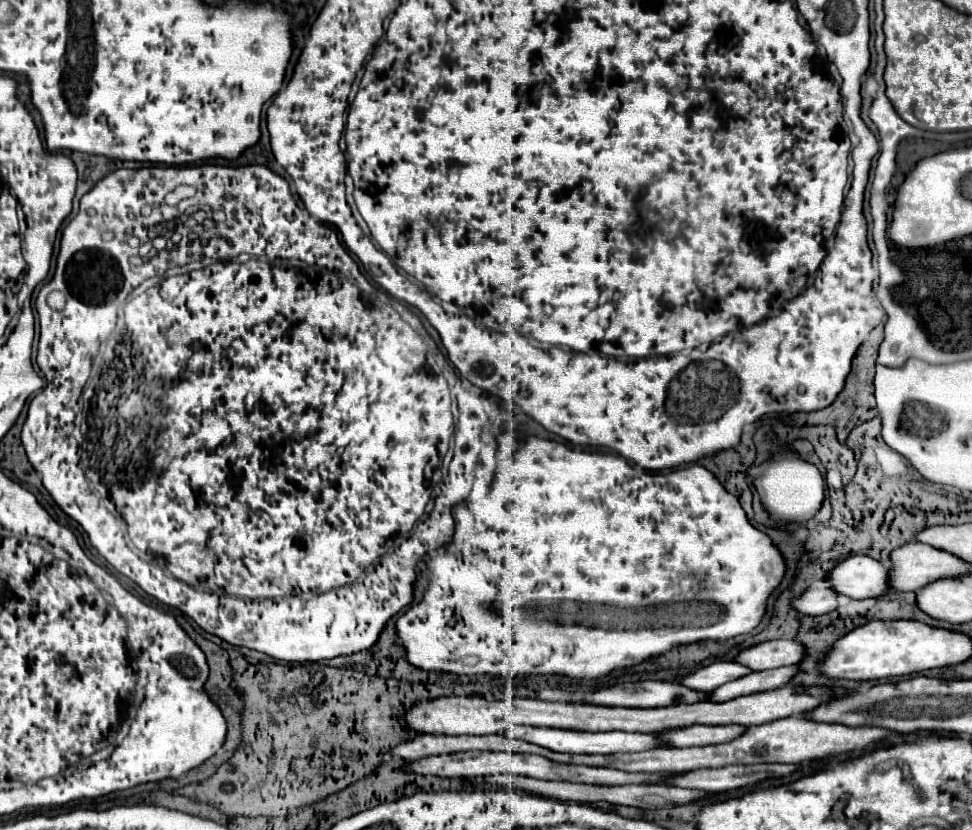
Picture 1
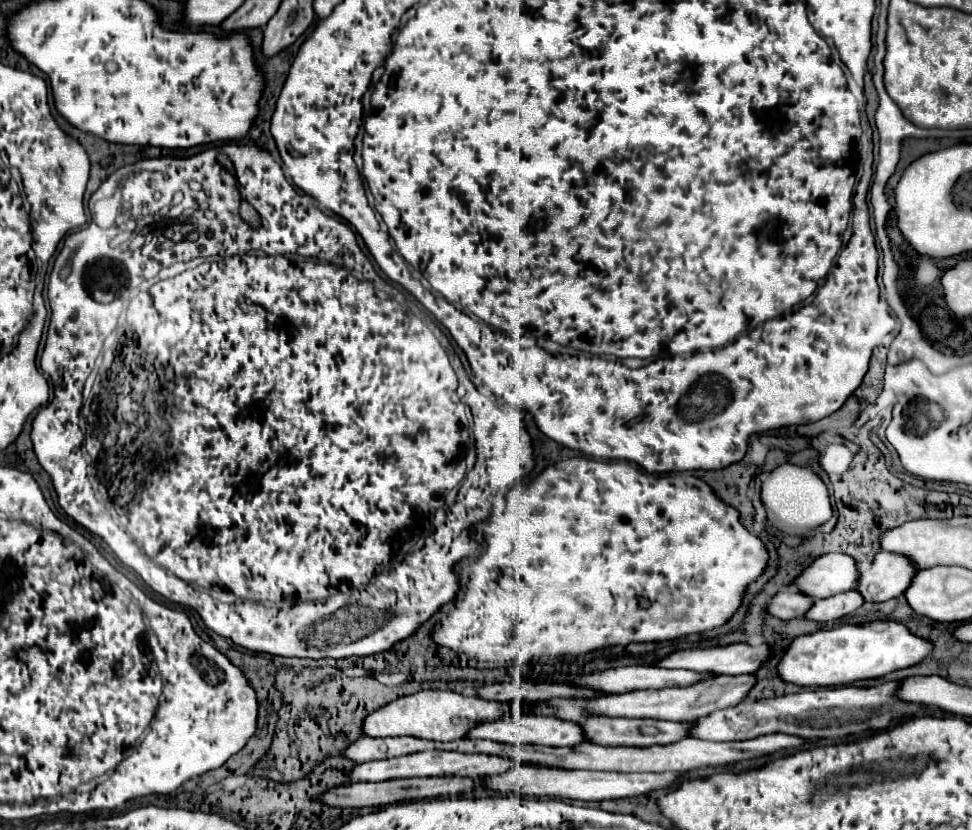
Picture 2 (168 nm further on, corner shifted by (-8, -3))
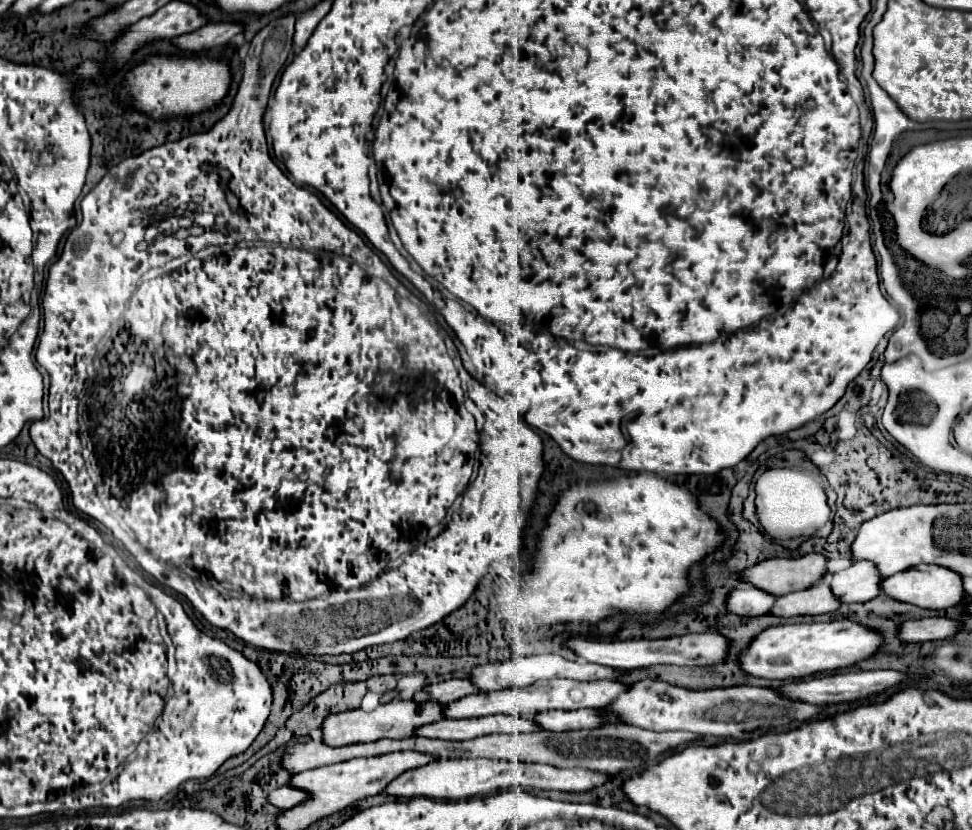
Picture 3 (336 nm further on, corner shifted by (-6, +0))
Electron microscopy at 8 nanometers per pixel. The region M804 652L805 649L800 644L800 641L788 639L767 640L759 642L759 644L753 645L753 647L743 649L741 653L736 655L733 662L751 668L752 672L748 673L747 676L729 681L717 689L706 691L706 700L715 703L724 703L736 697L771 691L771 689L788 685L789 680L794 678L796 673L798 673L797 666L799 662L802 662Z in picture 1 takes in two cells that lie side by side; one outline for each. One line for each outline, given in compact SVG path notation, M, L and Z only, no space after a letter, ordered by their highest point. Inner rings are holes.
M767 640L743 649L733 662L751 668L752 672L784 666L797 667L802 662L804 652L803 645L797 640Z
M784 666L776 669L751 672L747 676L729 681L717 689L706 691L706 700L715 703L724 703L736 697L771 691L771 689L788 685L789 680L794 678L796 673L798 673L796 666Z

